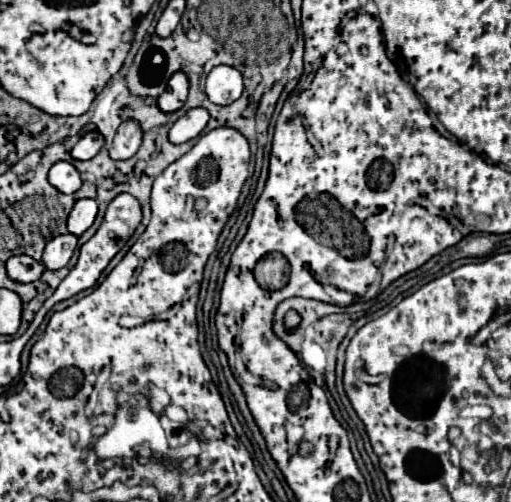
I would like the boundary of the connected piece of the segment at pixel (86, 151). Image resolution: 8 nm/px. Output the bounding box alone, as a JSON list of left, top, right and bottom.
[71,130,103,160]

